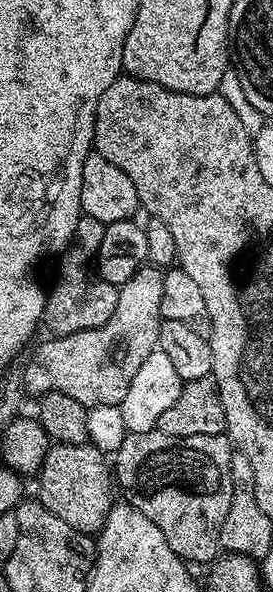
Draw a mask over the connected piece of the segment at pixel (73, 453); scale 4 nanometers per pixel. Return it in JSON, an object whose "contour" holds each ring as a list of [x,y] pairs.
{"contour":[[[54,442],[50,446],[39,470],[41,495],[39,501],[59,521],[83,535],[100,532],[107,521],[107,513],[115,502],[115,479],[106,456],[92,443],[65,444]]]}

